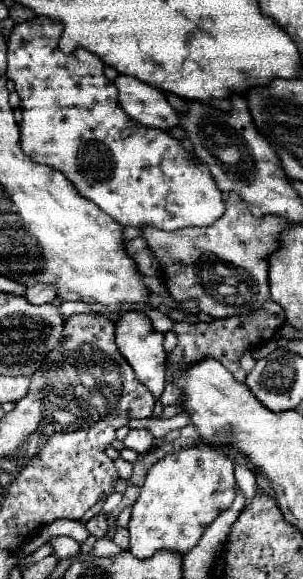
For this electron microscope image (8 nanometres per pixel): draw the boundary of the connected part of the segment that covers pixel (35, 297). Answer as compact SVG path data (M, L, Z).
M36 283L30 285L26 291L26 299L34 305L44 305L44 303L52 303L56 299L56 289L52 289L52 285L44 285L44 283Z

